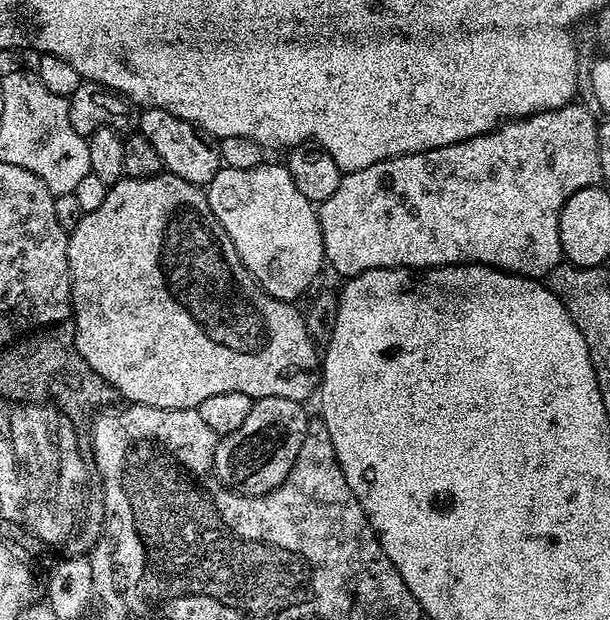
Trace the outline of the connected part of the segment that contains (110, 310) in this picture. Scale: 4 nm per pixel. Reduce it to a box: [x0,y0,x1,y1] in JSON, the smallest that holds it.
[68,170,322,409]

